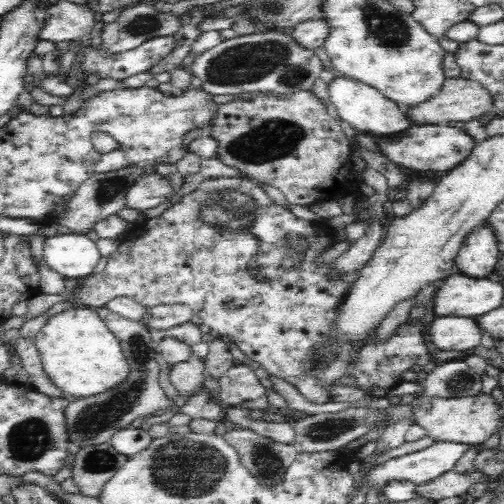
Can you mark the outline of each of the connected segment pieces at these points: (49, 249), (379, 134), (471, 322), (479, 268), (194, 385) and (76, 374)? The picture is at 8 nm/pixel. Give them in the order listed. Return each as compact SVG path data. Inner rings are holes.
M84 233L55 234L46 237L43 250L48 268L64 279L83 280L94 272L101 254Z
M335 77L328 83L328 93L340 118L346 120L354 130L364 135L380 140L392 139L394 136L402 135L413 125L412 119L408 117L403 108L382 96L375 88L357 80Z
M442 316L431 324L430 342L438 350L468 351L481 346L483 335L475 318L464 316Z
M486 220L467 235L457 253L455 265L458 272L466 276L484 278L493 272L501 256L496 230Z
M193 354L190 360L172 365L169 372L169 381L178 392L178 396L186 398L194 394L203 381L205 372L204 360L198 360Z
M71 306L52 316L40 330L34 343L38 347L44 372L54 386L69 398L86 398L107 393L130 378L131 364L122 352L120 341L94 308Z

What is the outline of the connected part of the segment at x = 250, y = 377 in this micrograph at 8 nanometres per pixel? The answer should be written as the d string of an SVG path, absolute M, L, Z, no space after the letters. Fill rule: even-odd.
M238 362L237 365L232 365L219 378L219 385L220 398L226 407L273 410L266 387L248 364Z

